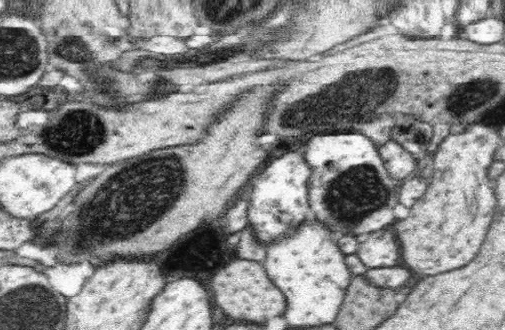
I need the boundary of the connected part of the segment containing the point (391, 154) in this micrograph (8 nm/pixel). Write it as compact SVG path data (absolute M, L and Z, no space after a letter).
M390 140L385 145L378 146L378 151L391 176L403 180L416 173L417 157L407 152L397 141Z

